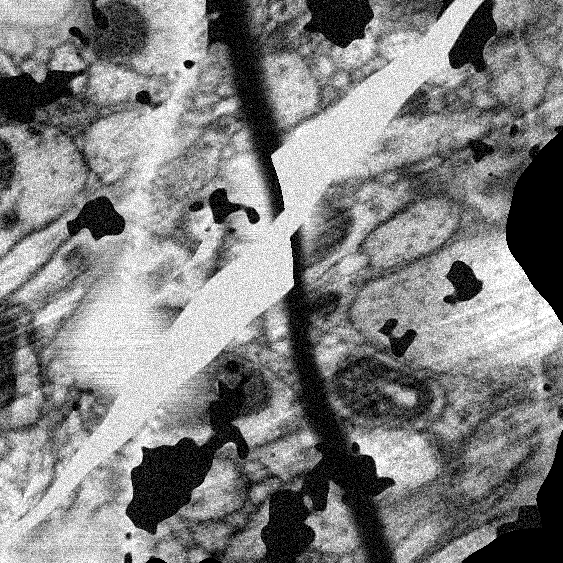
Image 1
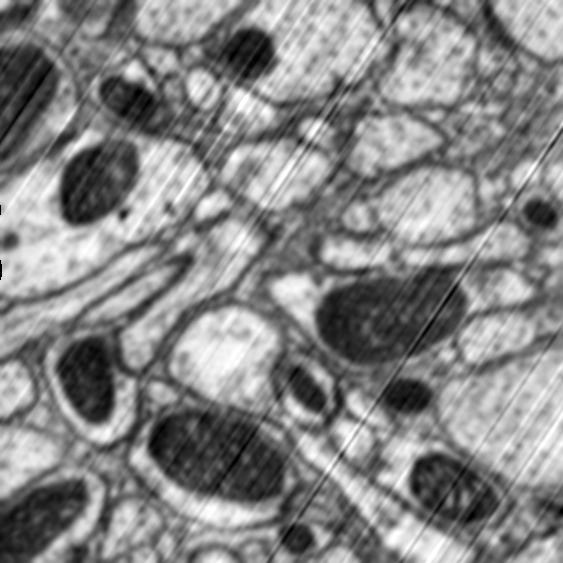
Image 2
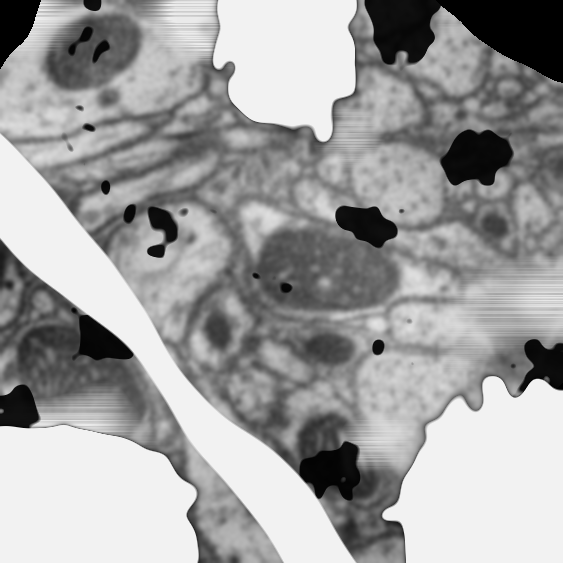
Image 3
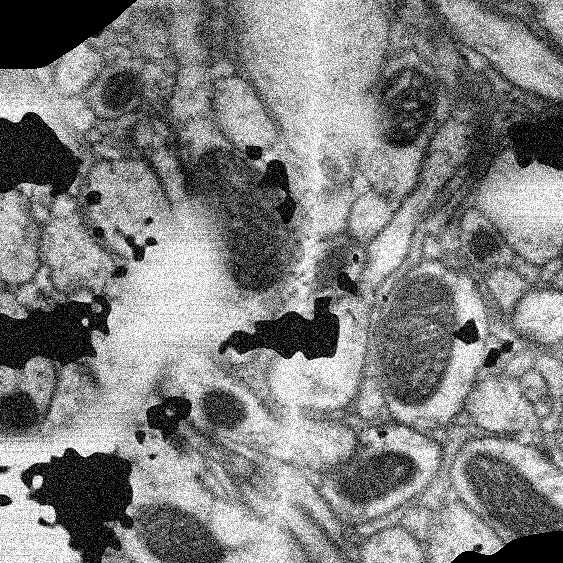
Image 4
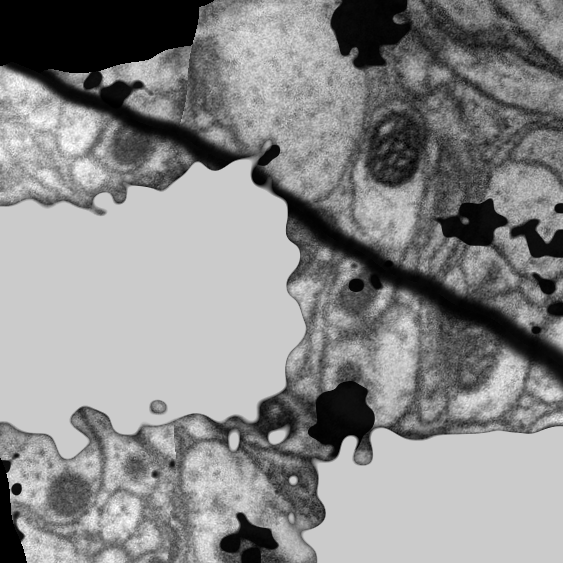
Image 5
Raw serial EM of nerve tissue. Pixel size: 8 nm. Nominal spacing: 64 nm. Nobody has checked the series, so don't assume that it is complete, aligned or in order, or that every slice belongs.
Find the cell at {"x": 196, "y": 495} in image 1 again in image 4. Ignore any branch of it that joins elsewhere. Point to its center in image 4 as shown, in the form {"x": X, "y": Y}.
{"x": 543, "y": 316}

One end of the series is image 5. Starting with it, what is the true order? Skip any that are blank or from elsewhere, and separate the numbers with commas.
5, 4, 2, 3, 1

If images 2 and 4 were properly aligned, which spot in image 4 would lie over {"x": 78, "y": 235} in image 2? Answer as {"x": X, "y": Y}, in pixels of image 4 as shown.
{"x": 227, "y": 544}

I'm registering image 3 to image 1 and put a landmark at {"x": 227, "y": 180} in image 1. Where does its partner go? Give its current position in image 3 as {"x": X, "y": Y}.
{"x": 299, "y": 203}

